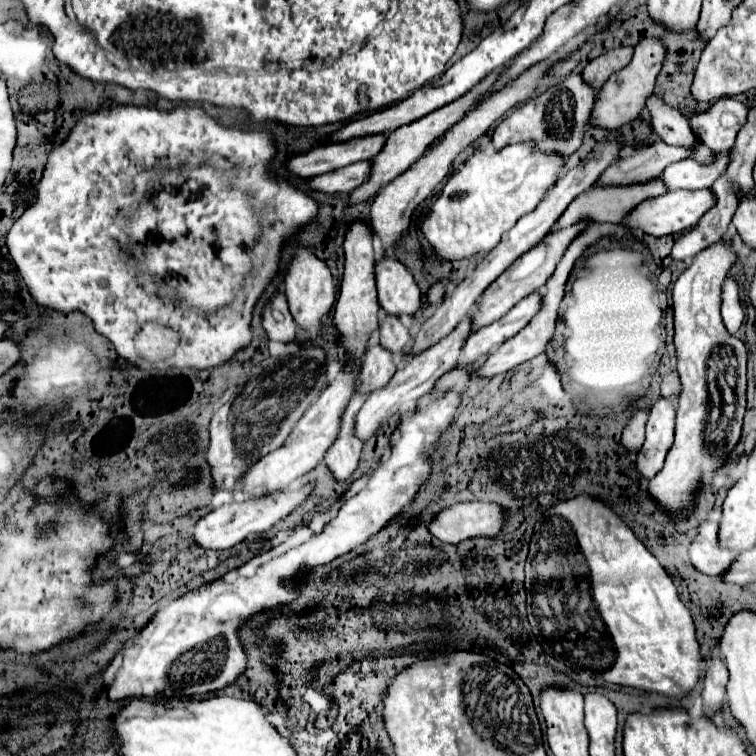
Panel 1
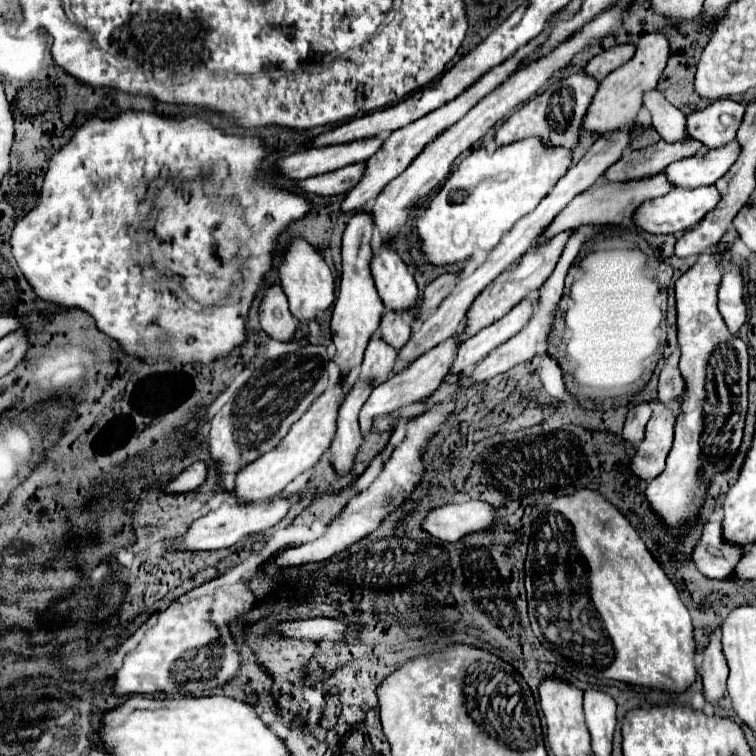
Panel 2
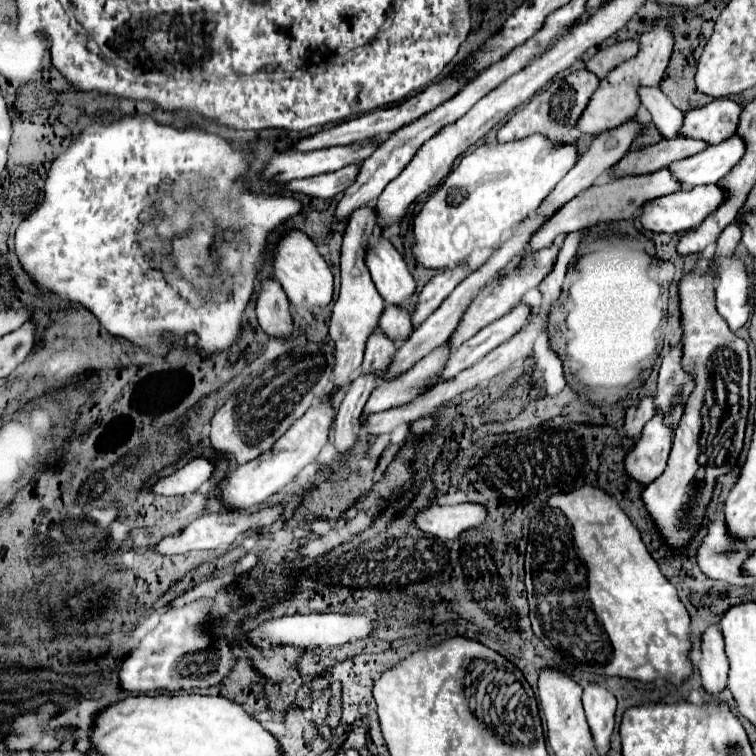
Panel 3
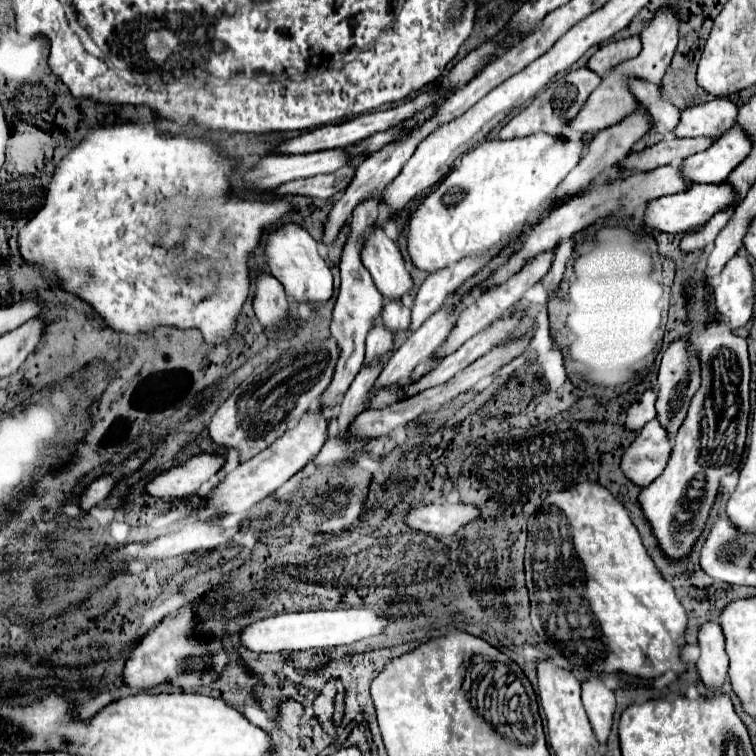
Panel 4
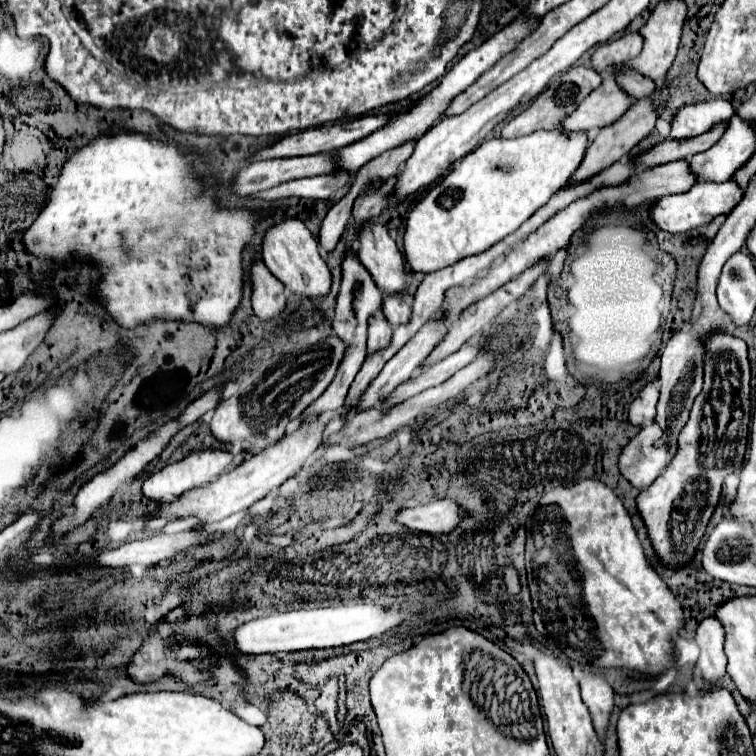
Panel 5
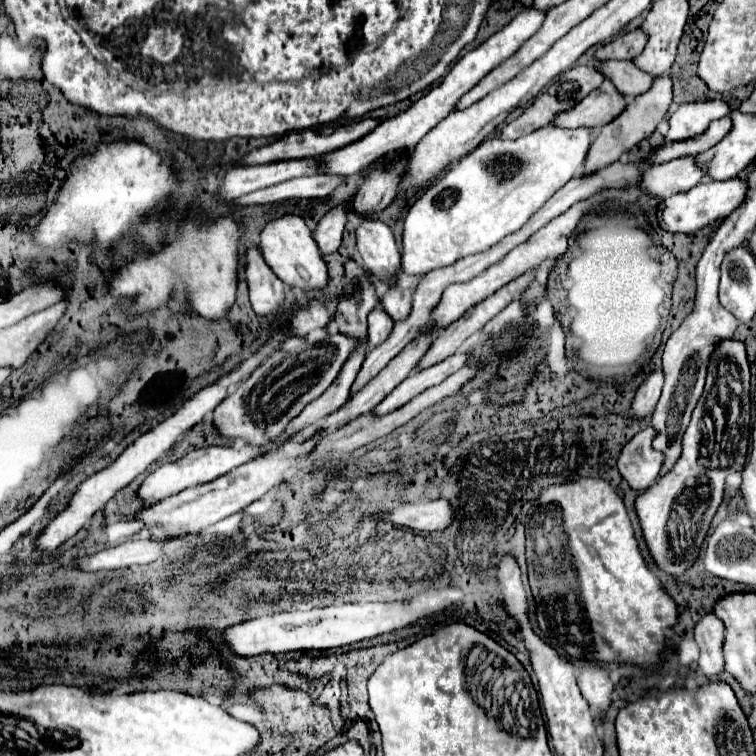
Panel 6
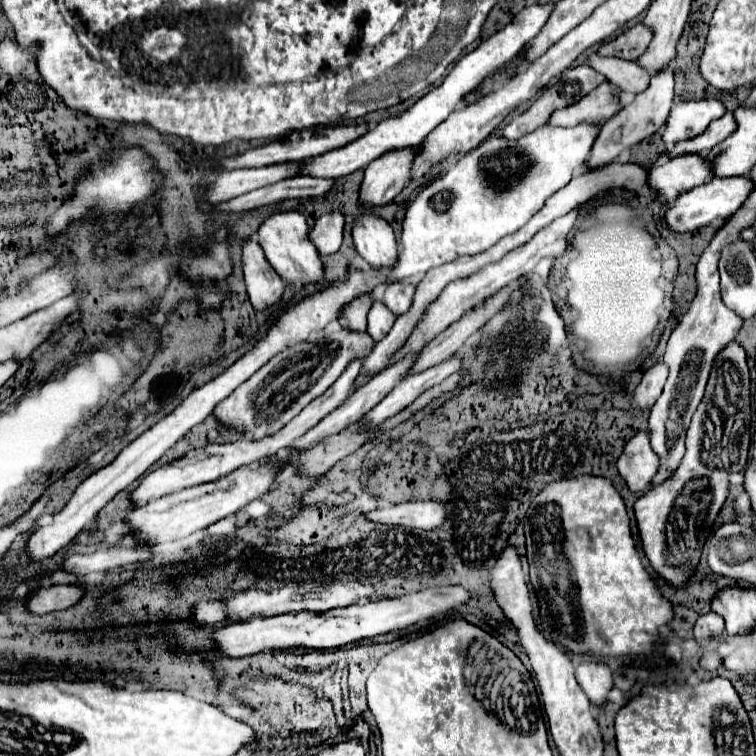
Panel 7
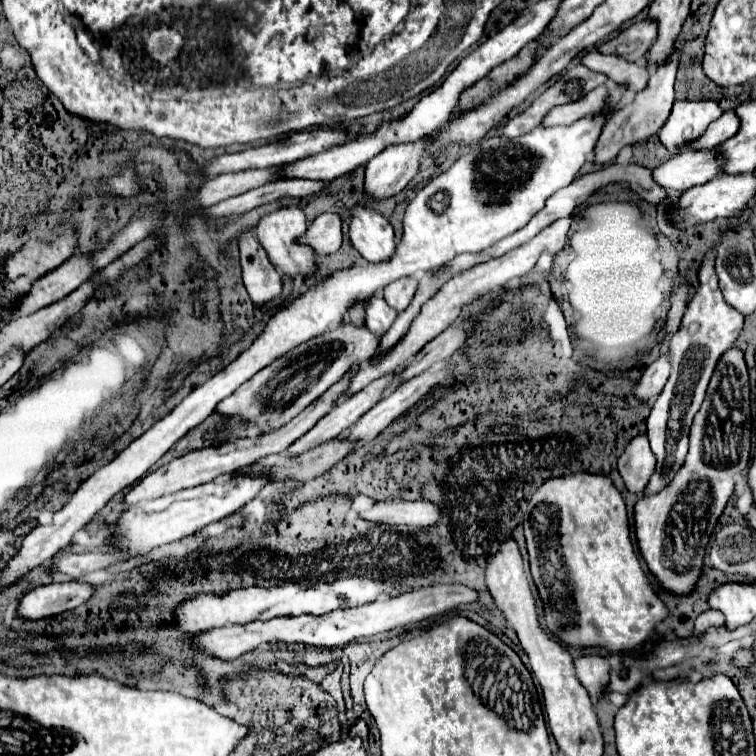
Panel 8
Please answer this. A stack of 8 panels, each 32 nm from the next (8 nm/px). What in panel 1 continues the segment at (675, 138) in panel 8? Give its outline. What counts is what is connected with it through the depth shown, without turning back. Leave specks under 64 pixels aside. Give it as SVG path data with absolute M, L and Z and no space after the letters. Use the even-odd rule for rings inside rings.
M720 98L706 112L690 116L690 128L702 144L714 152L722 152L724 148L732 148L746 114L748 108L742 102Z

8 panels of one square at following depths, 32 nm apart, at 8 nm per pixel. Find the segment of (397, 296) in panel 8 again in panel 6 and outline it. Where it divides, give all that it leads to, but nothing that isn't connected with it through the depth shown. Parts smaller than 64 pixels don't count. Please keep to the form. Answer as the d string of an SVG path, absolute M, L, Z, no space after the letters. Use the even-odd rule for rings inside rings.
M390 286L386 290L386 294L382 296L382 304L384 308L390 312L392 320L402 320L404 316L408 316L408 310L412 308L412 288L402 288L402 286Z

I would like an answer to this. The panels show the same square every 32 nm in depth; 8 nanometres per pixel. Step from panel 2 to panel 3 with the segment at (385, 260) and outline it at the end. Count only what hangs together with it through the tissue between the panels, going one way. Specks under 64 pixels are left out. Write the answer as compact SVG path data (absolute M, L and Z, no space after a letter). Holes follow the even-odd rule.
M384 234L368 244L364 260L386 304L406 304L412 298L416 290L414 278L406 268L402 254Z

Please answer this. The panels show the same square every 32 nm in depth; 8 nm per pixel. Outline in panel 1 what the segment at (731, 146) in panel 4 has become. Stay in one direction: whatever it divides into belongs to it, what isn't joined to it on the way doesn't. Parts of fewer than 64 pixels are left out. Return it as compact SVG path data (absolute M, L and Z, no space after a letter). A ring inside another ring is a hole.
M732 150L716 152L710 164L700 164L698 160L686 158L670 164L660 178L664 180L668 190L710 188L716 182L716 178L720 178L726 172L730 160L732 160Z

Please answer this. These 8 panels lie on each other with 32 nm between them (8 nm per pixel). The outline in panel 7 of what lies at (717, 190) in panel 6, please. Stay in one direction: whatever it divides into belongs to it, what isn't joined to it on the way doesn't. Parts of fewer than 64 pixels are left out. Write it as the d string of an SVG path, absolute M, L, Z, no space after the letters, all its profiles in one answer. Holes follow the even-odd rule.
M714 176L706 184L696 186L692 190L682 192L680 196L668 200L664 222L666 222L666 226L670 226L676 232L688 232L688 230L706 226L716 218L730 218L738 208L742 208L742 204L748 200L752 190L754 190L754 182L750 176L730 176L730 178Z

